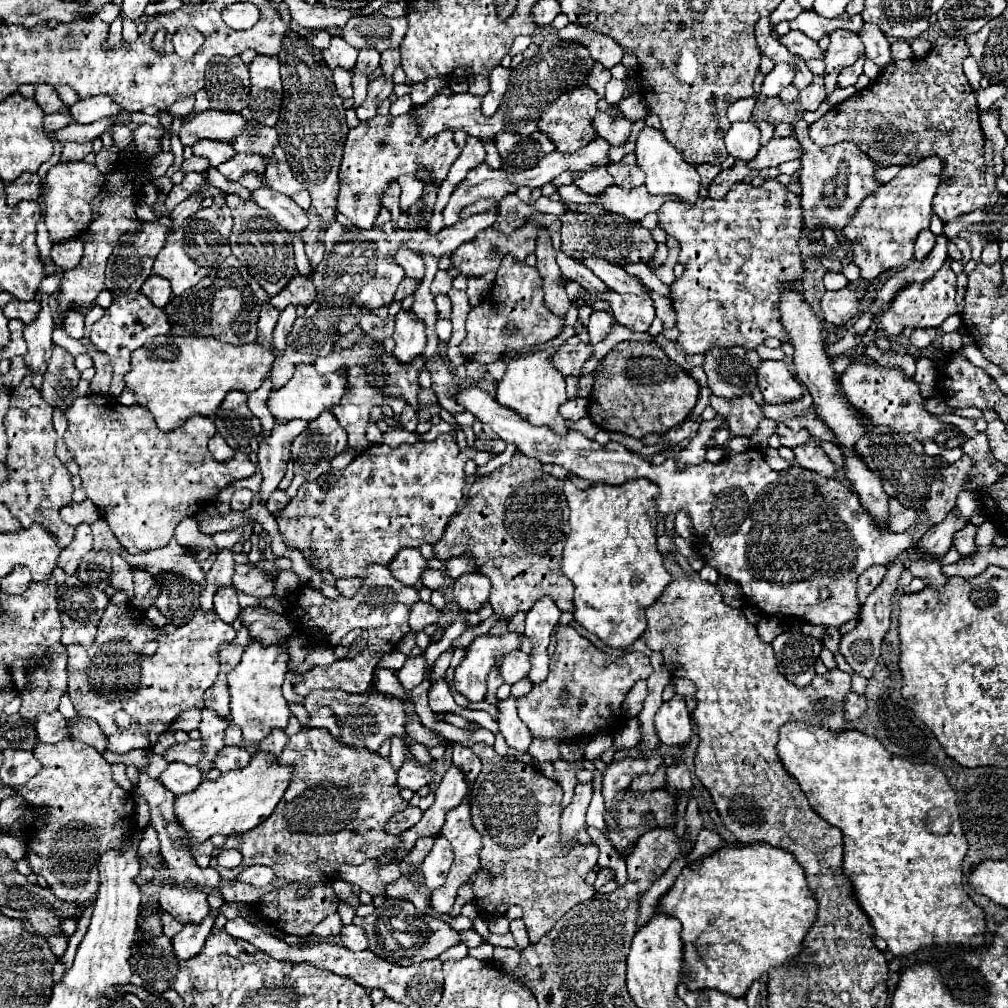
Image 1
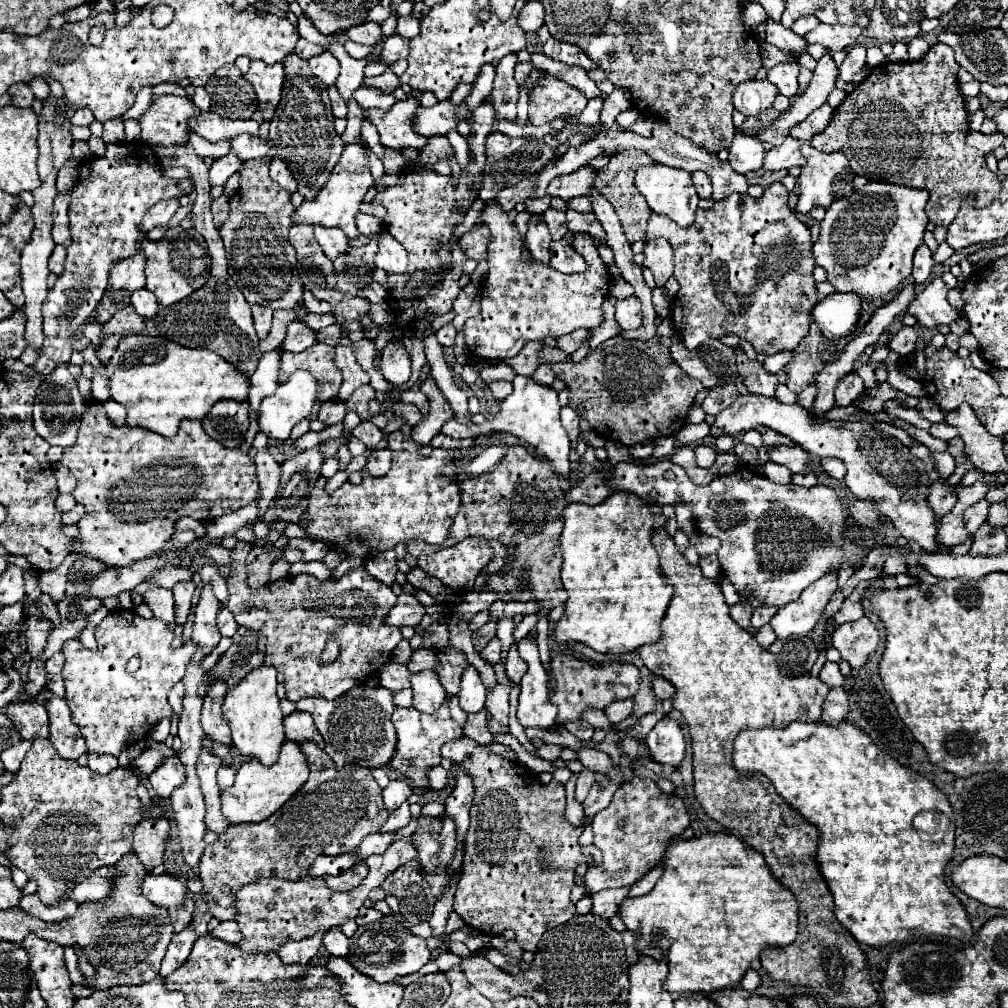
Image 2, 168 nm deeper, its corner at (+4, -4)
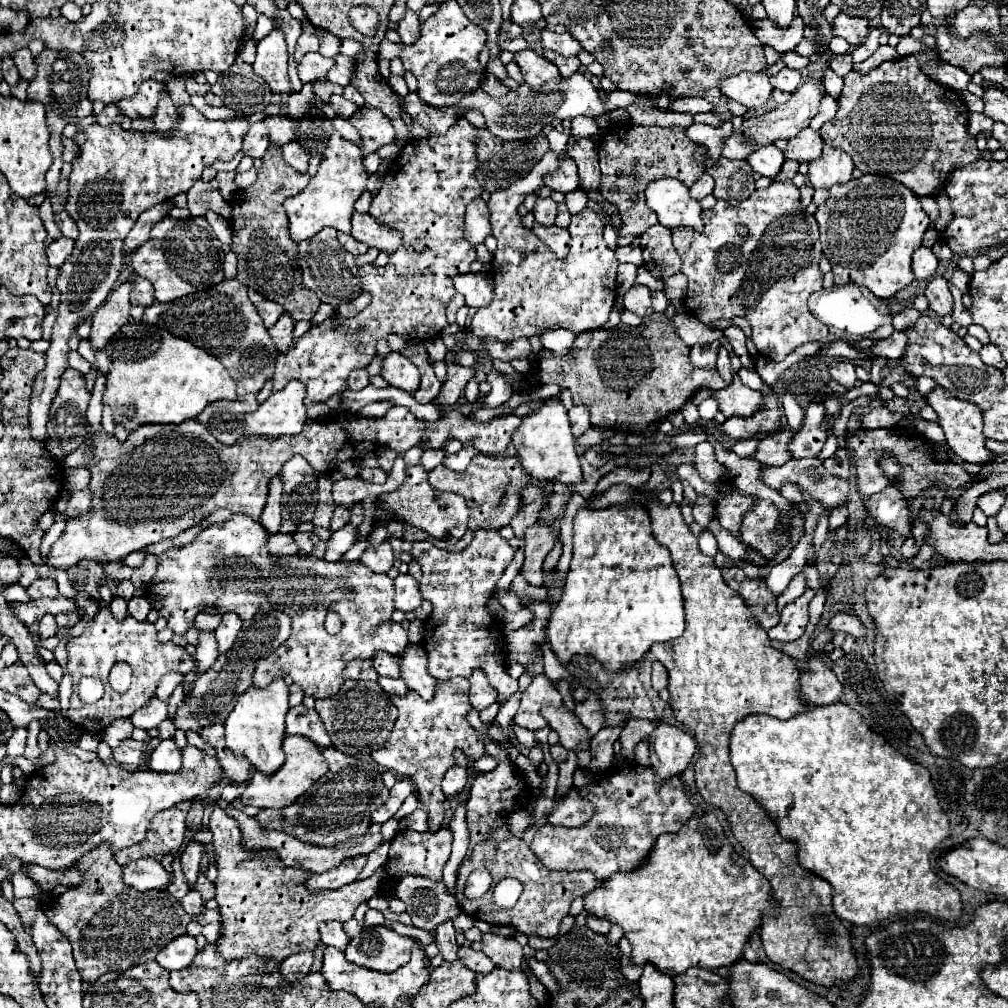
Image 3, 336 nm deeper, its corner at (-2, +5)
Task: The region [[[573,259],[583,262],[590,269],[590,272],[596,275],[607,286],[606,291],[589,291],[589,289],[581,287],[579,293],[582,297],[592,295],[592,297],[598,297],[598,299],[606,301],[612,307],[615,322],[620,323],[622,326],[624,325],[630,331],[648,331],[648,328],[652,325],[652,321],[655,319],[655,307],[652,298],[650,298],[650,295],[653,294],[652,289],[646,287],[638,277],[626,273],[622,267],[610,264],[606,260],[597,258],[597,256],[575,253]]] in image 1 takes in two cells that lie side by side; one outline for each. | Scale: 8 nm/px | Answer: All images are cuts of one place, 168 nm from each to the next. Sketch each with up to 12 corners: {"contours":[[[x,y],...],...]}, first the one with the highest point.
{"contours":[[[575,253],[593,275],[617,293],[648,295],[652,289],[622,267]],[[589,291],[612,307],[615,322],[646,332],[655,319],[648,295]]]}

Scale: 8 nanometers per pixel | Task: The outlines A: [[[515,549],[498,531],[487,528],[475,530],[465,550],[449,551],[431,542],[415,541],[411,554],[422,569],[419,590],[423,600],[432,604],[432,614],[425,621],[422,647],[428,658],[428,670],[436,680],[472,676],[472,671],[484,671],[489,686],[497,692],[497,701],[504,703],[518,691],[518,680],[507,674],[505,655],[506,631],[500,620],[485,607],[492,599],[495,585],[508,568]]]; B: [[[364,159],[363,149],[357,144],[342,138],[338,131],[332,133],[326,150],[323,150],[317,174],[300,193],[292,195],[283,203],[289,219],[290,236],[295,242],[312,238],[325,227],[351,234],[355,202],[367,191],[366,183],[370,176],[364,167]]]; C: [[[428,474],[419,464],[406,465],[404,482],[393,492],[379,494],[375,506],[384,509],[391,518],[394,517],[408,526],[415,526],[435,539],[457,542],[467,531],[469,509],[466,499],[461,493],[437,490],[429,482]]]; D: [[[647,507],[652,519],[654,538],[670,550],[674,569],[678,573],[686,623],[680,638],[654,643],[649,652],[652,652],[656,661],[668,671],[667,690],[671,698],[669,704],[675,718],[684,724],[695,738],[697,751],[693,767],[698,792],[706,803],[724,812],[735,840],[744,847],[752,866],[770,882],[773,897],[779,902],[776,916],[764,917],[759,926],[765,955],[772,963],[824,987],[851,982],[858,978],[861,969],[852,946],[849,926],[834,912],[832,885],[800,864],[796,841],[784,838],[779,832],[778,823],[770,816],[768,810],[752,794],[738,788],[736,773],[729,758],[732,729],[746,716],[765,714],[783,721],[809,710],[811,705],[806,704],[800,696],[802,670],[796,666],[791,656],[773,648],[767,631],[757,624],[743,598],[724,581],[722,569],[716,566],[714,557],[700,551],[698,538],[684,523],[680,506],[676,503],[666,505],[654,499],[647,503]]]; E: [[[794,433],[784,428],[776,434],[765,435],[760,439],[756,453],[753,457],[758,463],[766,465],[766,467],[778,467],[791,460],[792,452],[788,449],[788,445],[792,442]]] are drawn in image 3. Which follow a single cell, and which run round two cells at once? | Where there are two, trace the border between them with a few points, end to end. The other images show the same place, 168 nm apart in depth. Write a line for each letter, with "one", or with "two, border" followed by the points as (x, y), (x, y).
A: one
B: one
C: one
D: one
E: one

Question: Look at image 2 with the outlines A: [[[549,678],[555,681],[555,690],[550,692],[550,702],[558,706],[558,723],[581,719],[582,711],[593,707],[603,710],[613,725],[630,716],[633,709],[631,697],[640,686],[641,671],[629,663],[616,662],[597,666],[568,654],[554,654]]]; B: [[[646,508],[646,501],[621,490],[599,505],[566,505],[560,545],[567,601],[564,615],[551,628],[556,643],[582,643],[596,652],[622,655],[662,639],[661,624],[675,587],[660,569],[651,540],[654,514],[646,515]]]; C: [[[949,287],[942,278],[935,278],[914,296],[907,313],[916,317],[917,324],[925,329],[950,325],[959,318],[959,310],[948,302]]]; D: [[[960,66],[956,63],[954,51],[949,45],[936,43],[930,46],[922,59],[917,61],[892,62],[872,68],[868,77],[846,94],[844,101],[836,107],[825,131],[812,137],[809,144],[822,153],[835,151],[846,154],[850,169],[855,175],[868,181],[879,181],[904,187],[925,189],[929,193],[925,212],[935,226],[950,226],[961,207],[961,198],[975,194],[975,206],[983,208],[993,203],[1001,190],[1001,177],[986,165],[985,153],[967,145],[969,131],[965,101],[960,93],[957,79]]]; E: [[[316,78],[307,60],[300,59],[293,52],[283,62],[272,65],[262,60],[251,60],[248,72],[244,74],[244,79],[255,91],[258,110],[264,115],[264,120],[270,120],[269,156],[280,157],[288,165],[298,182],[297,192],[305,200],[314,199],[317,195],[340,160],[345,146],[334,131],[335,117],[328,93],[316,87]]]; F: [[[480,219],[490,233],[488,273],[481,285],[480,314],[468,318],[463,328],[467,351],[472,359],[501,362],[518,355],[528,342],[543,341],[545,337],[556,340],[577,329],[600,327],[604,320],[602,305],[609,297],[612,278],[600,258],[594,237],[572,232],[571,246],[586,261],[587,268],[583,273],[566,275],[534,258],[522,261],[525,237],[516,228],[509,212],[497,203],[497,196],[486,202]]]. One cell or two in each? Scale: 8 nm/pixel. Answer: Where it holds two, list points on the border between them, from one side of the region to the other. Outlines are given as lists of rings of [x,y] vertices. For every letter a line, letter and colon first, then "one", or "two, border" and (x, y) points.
A: two, border (630, 698), (613, 701), (602, 709)
B: one
C: one
D: one
E: two, border (283, 62), (285, 77), (281, 86), (279, 103), (275, 107), (270, 120)
F: one

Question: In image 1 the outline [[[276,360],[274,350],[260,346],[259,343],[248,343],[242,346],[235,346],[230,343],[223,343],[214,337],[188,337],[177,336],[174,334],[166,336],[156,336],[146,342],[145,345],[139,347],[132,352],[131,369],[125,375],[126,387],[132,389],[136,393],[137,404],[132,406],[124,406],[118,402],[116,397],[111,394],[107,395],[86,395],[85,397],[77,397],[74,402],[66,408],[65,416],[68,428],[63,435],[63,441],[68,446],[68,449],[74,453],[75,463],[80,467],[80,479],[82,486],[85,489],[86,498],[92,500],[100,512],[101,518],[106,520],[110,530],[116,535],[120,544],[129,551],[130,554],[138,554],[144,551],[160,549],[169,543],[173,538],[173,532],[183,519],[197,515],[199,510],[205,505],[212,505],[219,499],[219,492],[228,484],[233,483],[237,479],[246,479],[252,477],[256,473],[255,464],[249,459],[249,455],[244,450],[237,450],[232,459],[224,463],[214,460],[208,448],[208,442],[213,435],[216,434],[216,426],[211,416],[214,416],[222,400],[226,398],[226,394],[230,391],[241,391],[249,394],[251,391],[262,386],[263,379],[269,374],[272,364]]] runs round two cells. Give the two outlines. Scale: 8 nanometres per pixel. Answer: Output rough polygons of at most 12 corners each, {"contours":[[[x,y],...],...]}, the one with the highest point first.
{"contours":[[[156,336],[126,387],[171,431],[260,388],[275,351]],[[107,395],[66,408],[86,498],[130,554],[256,473],[211,417],[159,430]]]}

